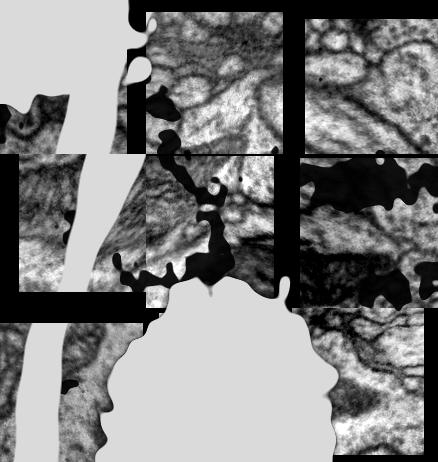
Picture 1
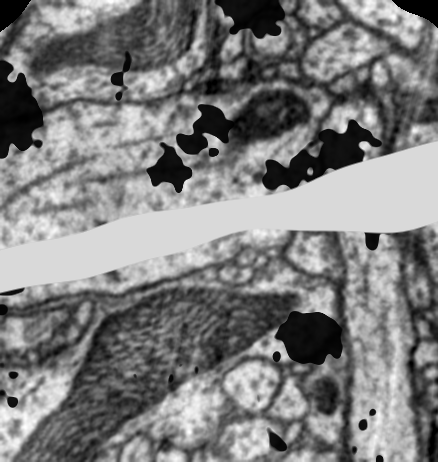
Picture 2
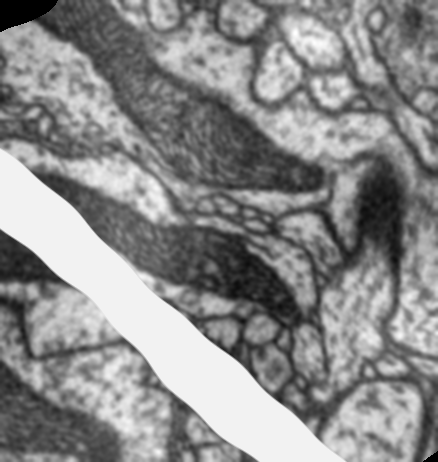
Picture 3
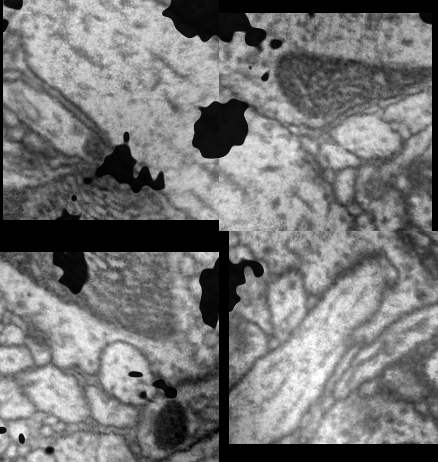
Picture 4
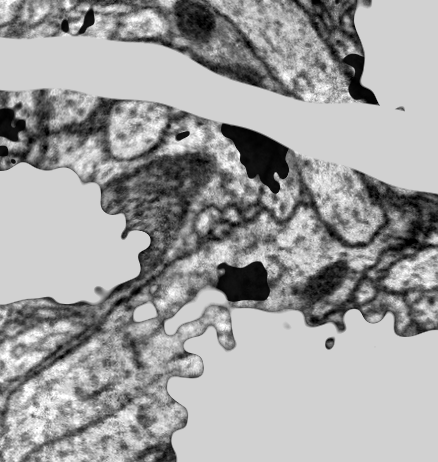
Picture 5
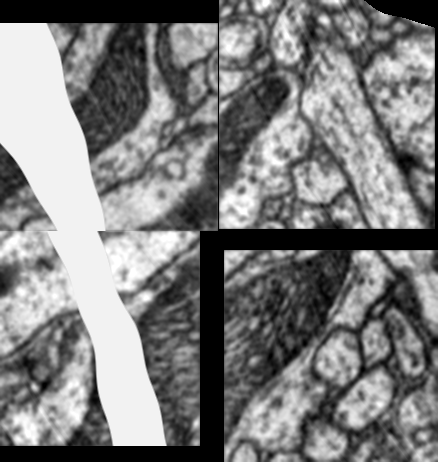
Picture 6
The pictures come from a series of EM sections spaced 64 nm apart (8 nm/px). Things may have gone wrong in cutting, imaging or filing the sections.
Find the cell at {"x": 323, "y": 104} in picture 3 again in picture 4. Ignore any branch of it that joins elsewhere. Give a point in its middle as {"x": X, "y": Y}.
{"x": 102, "y": 408}

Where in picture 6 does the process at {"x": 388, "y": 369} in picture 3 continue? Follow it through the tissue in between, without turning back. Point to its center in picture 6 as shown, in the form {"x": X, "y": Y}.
{"x": 353, "y": 24}

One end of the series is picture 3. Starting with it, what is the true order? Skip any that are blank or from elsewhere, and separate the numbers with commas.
3, 1, 6, 2, 5, 4

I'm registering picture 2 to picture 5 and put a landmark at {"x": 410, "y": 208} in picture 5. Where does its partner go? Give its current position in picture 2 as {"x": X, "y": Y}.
{"x": 400, "y": 100}

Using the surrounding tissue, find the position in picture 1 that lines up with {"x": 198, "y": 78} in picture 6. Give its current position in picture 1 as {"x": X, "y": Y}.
{"x": 365, "y": 326}

